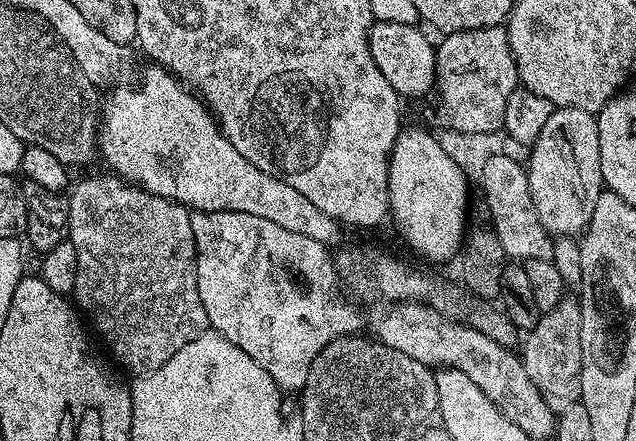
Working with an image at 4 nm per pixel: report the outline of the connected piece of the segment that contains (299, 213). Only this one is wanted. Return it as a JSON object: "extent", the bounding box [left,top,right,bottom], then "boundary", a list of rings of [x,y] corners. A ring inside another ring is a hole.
{"extent":[99,66,343,246],"boundary":[[[149,66],[149,69],[142,74],[141,85],[138,88],[116,88],[112,89],[114,92],[110,94],[109,101],[106,104],[104,101],[103,111],[99,116],[99,156],[102,156],[109,163],[109,167],[107,168],[112,175],[120,177],[130,184],[140,185],[142,190],[149,191],[153,195],[162,196],[165,199],[173,200],[177,204],[184,205],[189,210],[255,214],[255,218],[267,218],[267,222],[275,222],[275,226],[283,226],[283,230],[291,230],[295,234],[303,234],[303,238],[315,238],[315,242],[326,246],[332,245],[332,240],[340,232],[343,232],[342,225],[338,224],[335,218],[323,214],[323,210],[319,210],[319,206],[313,205],[305,195],[299,194],[299,190],[295,190],[295,186],[287,186],[287,182],[283,182],[279,178],[275,178],[271,174],[259,170],[259,166],[247,162],[247,158],[243,158],[243,154],[239,154],[239,150],[235,150],[235,146],[231,146],[229,139],[222,134],[221,125],[217,117],[209,111],[204,99],[196,91],[186,87],[168,68]]]}

